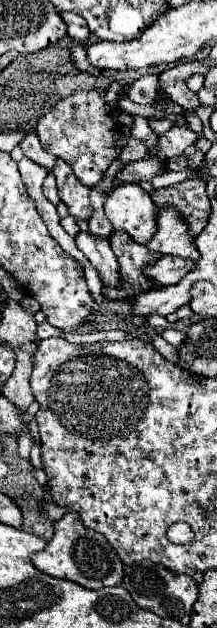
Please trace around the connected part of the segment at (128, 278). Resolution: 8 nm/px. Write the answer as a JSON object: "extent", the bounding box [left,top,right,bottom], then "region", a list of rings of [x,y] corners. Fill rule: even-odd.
{"extent":[102,231,160,299],"region":[[[114,231],[110,237],[110,245],[120,263],[122,285],[120,285],[120,289],[102,289],[104,299],[126,299],[130,293],[156,289],[154,283],[150,285],[142,273],[144,265],[160,259],[154,251],[148,251],[146,245],[138,245],[124,231]]]}

